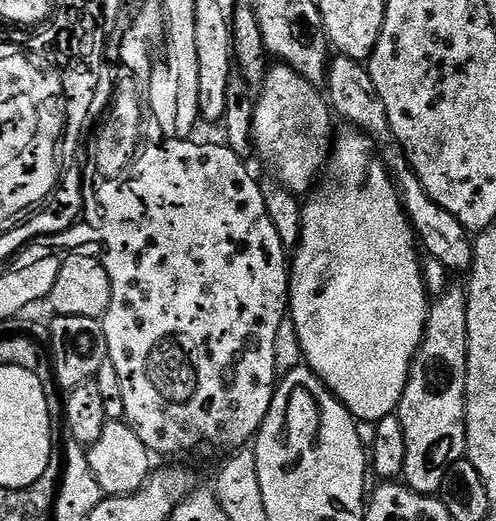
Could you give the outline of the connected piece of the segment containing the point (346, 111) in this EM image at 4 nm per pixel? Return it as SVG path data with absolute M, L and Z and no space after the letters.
M334 56L329 62L328 85L327 100L332 112L340 120L342 117L345 123L369 134L378 146L389 144L385 153L383 152L385 167L391 171L397 193L401 197L401 206L405 208L405 213L413 225L414 234L423 246L424 252L428 256L439 259L439 263L443 263L443 267L447 267L450 274L468 274L473 267L471 234L463 227L463 223L459 223L459 219L455 219L455 215L451 215L451 211L443 211L443 207L439 207L439 203L435 203L435 199L427 195L423 183L409 167L409 158L405 156L405 150L396 143L390 143L393 141L393 132L387 119L387 107L383 107L383 99L379 99L379 91L375 91L375 83L371 79L368 68L362 62L350 57Z

